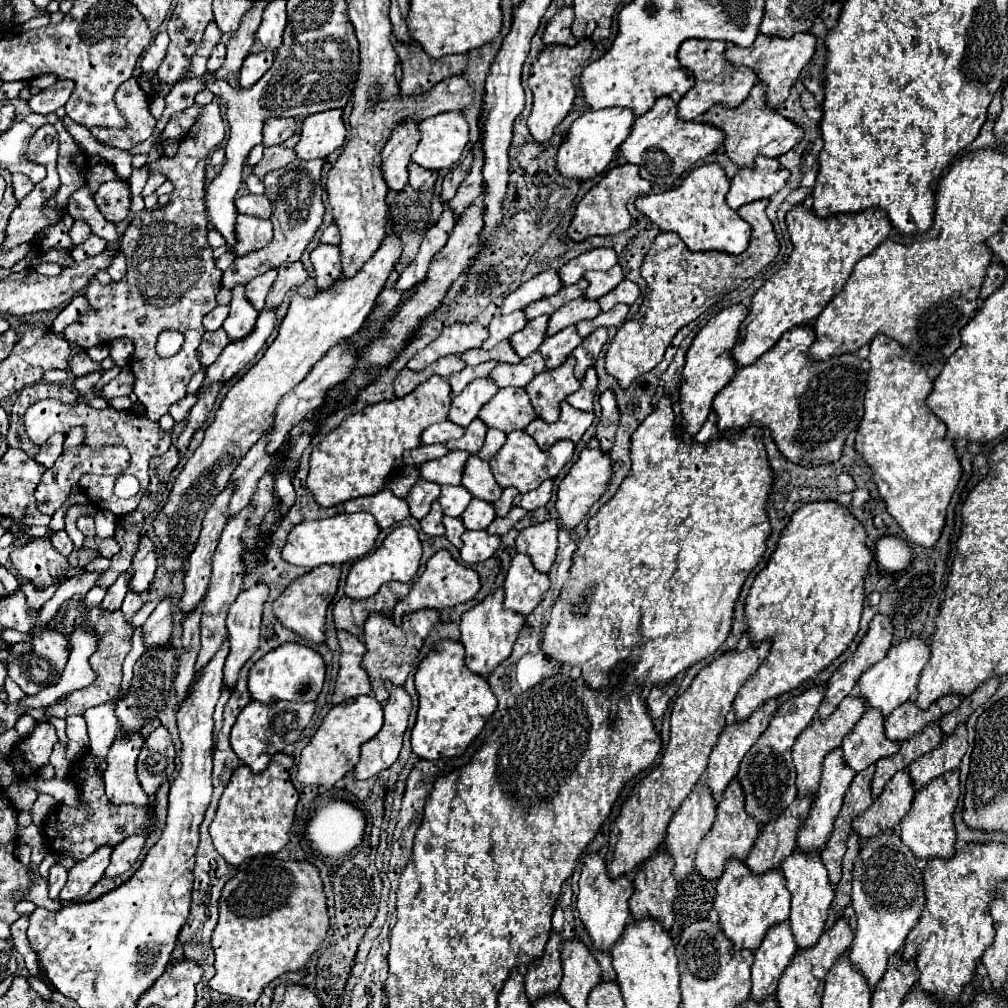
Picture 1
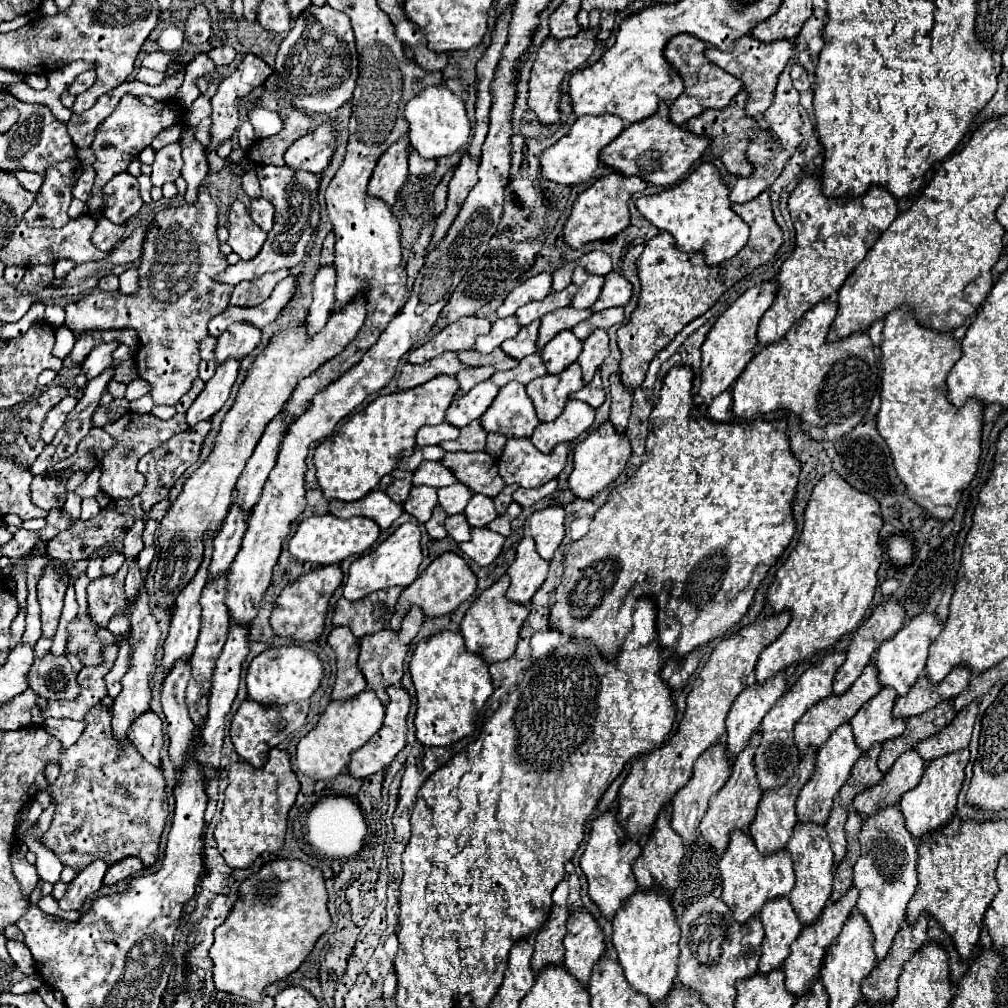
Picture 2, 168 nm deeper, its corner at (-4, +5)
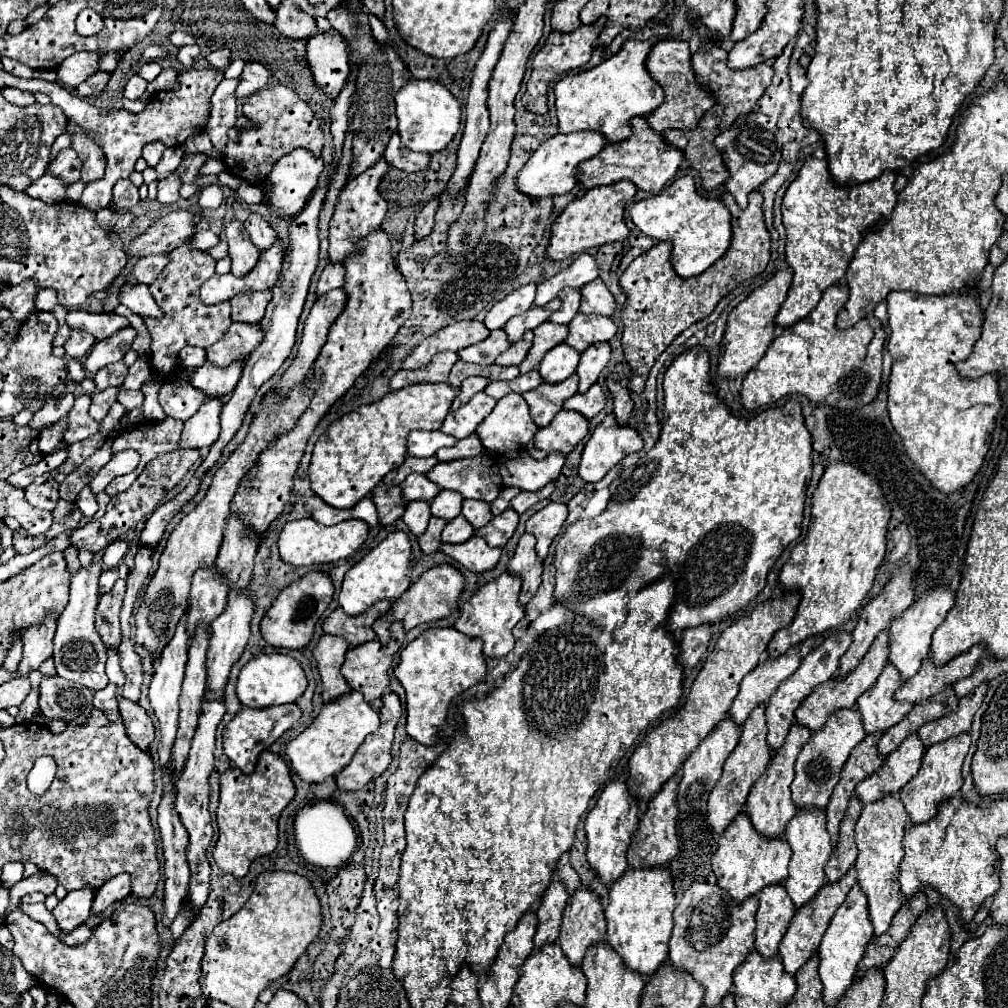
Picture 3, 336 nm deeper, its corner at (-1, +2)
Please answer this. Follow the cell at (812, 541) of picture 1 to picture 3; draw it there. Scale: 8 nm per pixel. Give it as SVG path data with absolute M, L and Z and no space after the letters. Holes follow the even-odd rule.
M844 461L832 463L824 471L812 497L808 535L792 549L788 563L780 571L780 583L786 589L796 587L802 593L802 601L796 619L768 643L768 657L780 657L808 635L842 625L862 605L886 553L890 511L876 477Z

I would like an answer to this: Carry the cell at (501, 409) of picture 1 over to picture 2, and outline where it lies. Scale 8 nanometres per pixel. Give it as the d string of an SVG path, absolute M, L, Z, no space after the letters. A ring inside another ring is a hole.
M517 382L499 388L497 398L487 408L485 416L481 416L481 426L487 432L501 432L507 438L529 438L537 424L539 418L535 416L533 402L527 396L525 386Z

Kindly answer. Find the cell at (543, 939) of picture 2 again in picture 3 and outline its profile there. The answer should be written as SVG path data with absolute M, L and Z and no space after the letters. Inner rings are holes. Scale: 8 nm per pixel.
M562 881L550 883L542 897L542 905L536 911L538 915L538 931L534 935L536 947L542 947L544 943L554 943L558 939L566 901L568 901L568 893L564 883Z

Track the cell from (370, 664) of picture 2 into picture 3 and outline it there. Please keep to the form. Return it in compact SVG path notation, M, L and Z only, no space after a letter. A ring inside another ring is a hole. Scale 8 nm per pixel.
M394 623L394 625L390 627L390 643L388 643L388 645L382 645L382 643L376 639L376 641L358 645L358 647L354 647L354 649L348 649L346 661L344 661L342 669L340 669L340 673L344 675L344 679L346 679L346 683L350 685L350 689L360 691L360 693L364 695L366 703L368 703L370 707L374 707L376 711L380 711L380 707L382 707L382 695L390 691L390 689L388 689L388 685L390 685L388 669L392 667L394 655L398 653L398 649L400 649L402 643L404 643L404 635L406 635L406 631L404 631L402 623Z

